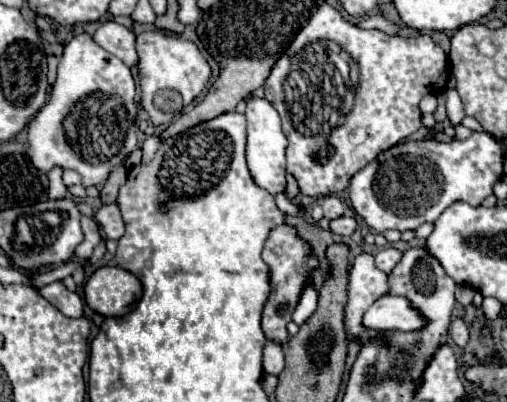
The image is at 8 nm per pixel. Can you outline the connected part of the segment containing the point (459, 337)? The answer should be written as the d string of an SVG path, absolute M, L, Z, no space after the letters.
M461 318L453 320L449 334L451 334L453 342L455 342L459 348L465 348L465 344L469 342L469 330L467 330L467 326L465 326L465 322L463 322Z

